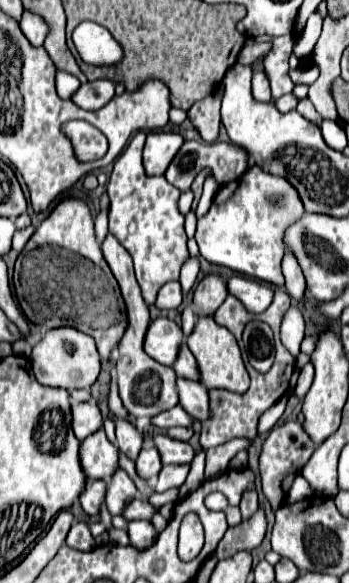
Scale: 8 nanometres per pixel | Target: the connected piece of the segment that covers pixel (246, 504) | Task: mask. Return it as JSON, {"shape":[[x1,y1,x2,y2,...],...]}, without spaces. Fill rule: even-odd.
{"shape":[[253,487,253,489,249,489,247,493,243,496,241,503,239,505,242,519,247,520,252,516,259,506,258,494]]}

